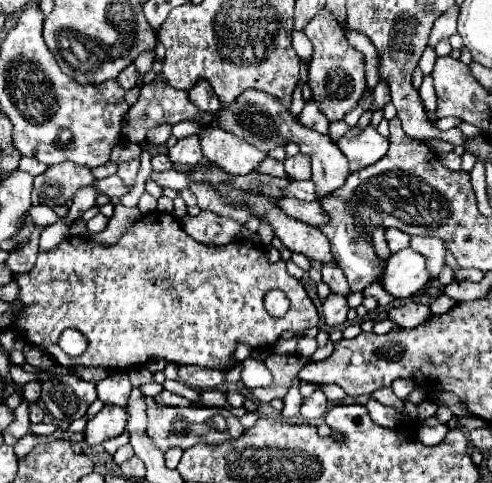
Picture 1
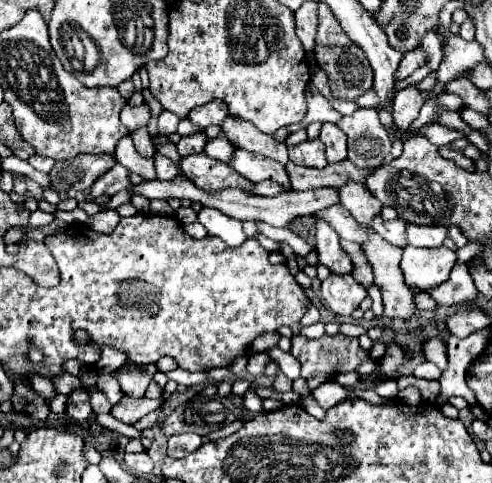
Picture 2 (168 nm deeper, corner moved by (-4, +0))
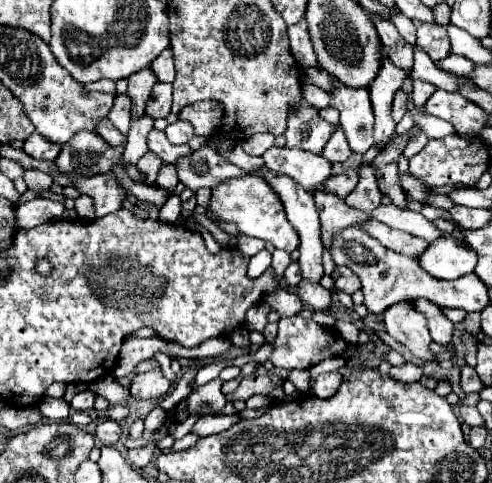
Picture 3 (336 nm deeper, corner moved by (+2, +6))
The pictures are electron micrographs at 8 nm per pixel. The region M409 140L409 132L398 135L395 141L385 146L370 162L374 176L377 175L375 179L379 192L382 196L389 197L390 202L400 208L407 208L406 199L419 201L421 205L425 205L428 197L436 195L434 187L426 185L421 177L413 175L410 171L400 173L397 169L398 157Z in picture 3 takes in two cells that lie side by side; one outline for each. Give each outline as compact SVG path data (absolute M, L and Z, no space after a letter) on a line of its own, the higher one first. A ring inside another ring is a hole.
M409 132L398 135L395 141L385 146L370 162L374 176L377 175L375 179L379 192L382 193L382 196L389 197L390 202L400 208L407 208L408 201L406 201L405 193L402 192L400 181L398 181L400 172L397 169L397 161L409 140Z
M407 171L407 173L398 173L398 181L405 193L406 199L419 201L421 205L427 204L427 198L436 195L433 186L426 185L421 177L417 177Z

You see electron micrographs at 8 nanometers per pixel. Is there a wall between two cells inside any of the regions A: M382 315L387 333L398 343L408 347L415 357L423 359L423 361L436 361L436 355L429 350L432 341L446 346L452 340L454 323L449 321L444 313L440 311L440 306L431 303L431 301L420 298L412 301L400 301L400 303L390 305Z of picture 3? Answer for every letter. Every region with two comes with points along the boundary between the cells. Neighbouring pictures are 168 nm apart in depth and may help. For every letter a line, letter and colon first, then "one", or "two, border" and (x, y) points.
A: two, border (411, 301), (424, 315), (426, 327), (432, 340)

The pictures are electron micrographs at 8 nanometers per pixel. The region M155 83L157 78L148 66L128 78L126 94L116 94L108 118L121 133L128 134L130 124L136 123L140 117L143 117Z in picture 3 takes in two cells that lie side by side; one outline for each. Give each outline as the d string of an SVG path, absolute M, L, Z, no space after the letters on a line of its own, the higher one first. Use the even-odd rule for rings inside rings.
M150 66L140 69L140 72L133 73L128 78L127 95L132 101L130 124L136 123L145 114L145 108L153 86L157 83L157 78L153 75Z
M116 94L116 99L108 118L121 133L128 134L129 132L131 107L132 101L130 101L127 94Z

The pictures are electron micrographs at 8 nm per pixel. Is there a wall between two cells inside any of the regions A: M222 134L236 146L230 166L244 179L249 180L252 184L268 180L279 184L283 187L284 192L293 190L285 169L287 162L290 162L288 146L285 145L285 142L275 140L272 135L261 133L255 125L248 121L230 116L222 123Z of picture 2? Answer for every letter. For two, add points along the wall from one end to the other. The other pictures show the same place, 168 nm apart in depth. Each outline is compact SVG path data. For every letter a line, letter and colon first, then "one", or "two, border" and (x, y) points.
A: two, border (236, 148), (240, 147), (262, 154), (267, 158), (280, 162), (284, 166)

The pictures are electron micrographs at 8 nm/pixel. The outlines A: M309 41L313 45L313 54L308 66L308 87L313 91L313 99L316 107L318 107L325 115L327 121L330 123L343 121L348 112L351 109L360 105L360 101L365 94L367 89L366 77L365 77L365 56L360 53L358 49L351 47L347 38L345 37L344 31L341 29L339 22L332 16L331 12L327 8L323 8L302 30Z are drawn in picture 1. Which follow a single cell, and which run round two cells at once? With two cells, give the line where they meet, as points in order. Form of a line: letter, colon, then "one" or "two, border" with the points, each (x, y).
A: one

